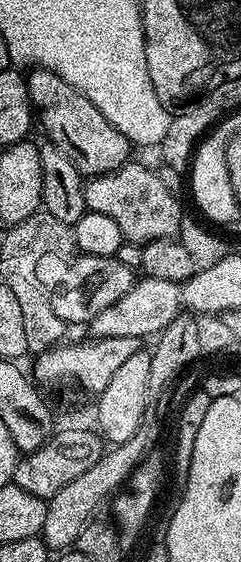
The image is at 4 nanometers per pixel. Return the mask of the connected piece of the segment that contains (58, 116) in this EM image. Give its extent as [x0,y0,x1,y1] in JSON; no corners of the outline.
[25,68,131,178]

